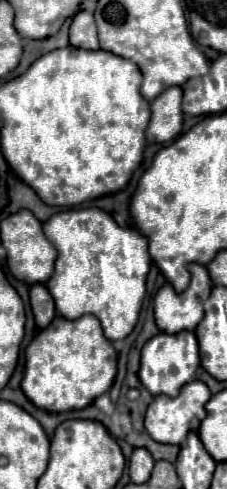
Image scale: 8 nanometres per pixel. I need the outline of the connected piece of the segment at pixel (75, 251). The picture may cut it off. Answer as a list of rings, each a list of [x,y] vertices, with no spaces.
[[[77,208],[77,210],[57,212],[43,224],[43,232],[59,252],[55,262],[55,272],[45,284],[49,288],[49,294],[55,300],[57,314],[69,320],[75,320],[77,316],[83,314],[93,314],[99,318],[107,340],[111,342],[123,340],[135,328],[141,302],[145,296],[145,278],[151,264],[145,236],[141,236],[133,228],[117,226],[115,220],[99,208]]]

